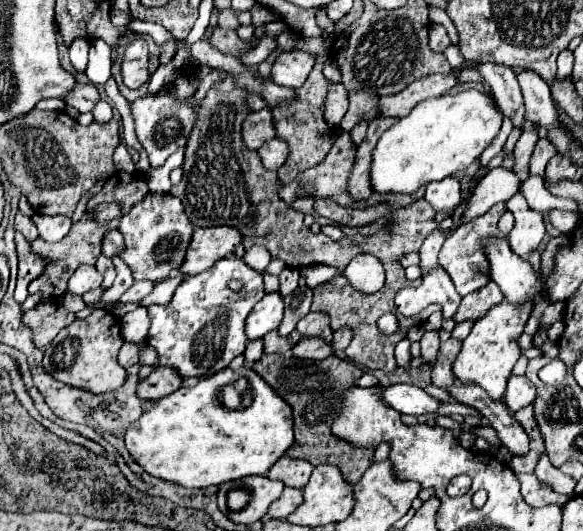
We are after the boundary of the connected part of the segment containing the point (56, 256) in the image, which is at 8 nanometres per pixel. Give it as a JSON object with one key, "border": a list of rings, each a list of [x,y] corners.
{"border":[[[84,213],[84,217],[82,217],[78,223],[72,225],[70,233],[68,233],[62,241],[58,241],[58,243],[46,243],[46,241],[42,241],[42,239],[32,241],[32,249],[36,249],[36,253],[42,255],[42,259],[46,259],[48,271],[44,271],[44,275],[42,275],[40,279],[32,281],[32,283],[28,285],[28,291],[30,291],[30,293],[42,291],[42,293],[44,293],[44,299],[42,299],[42,301],[56,301],[56,299],[60,299],[60,295],[66,293],[66,281],[68,281],[68,277],[72,275],[72,271],[76,271],[76,267],[78,267],[80,263],[94,265],[96,259],[98,259],[100,253],[102,253],[100,247],[102,247],[104,235],[106,235],[108,231],[112,231],[112,229],[118,229],[118,225],[120,225],[120,219],[114,219],[114,221],[110,221],[110,223],[106,223],[106,225],[100,227],[100,225],[94,223],[94,219],[92,219],[90,213]]]}

